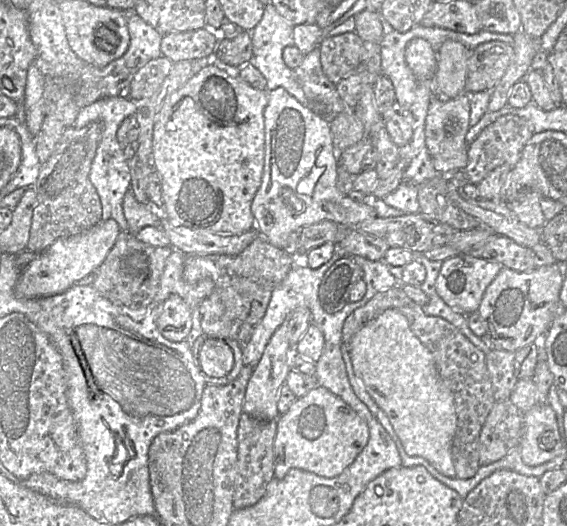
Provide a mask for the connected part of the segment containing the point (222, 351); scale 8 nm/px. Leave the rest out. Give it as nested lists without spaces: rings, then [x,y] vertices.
[[[206,338],[199,352],[199,362],[204,373],[222,378],[234,367],[234,354],[224,339]]]

